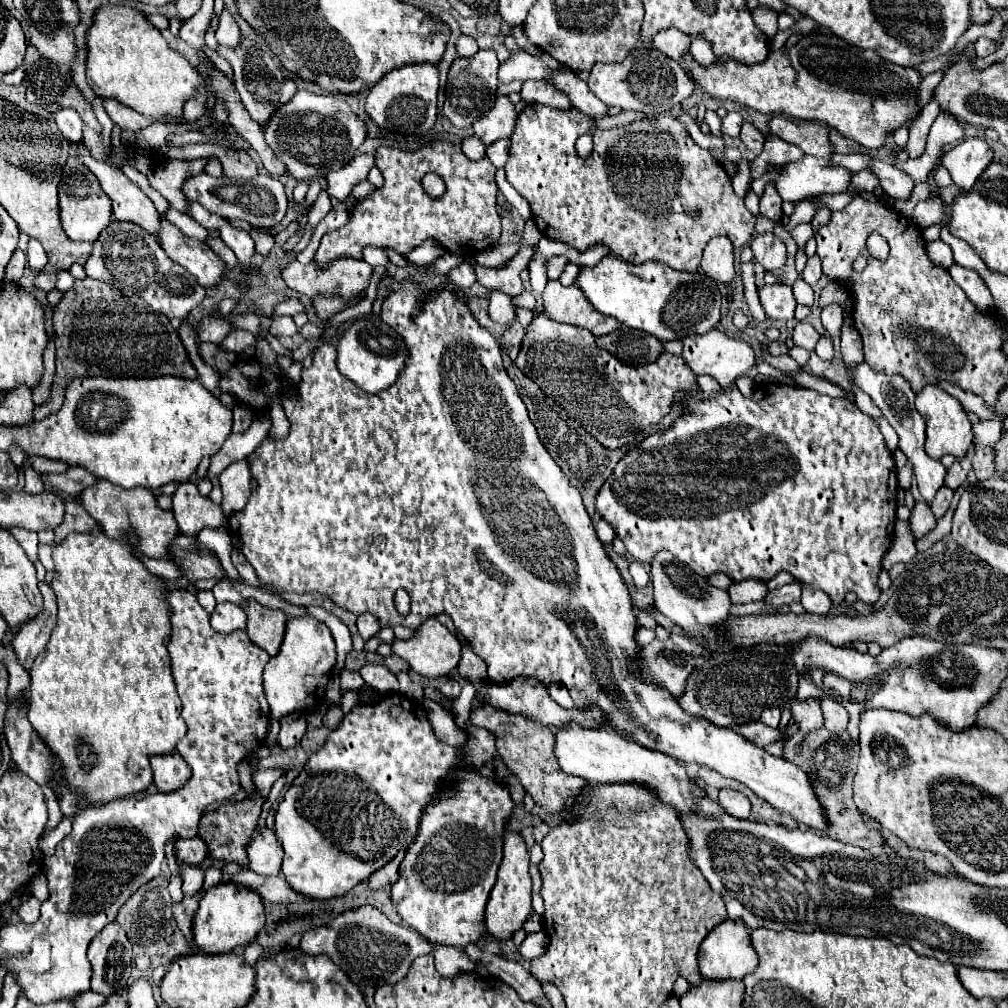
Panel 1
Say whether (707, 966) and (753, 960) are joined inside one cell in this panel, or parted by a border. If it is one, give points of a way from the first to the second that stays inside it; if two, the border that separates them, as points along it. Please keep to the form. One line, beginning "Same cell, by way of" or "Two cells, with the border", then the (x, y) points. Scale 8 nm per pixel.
Same cell, by way of (730, 960)

